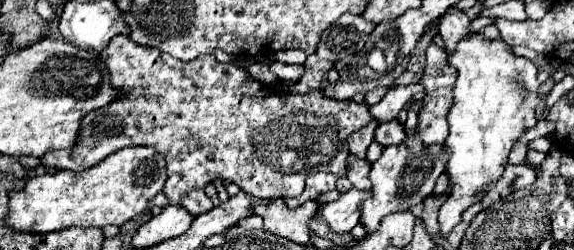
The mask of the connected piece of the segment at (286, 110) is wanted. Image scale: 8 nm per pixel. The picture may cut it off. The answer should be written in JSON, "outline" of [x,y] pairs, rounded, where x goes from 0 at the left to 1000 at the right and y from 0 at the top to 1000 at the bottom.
{"outline":[[[221,140],[193,156],[193,172],[176,204],[176,244],[193,284],[193,324],[200,364],[207,364],[207,396],[172,444],[159,444],[159,460],[145,476],[138,556],[124,604],[82,604],[71,644],[99,676],[145,684],[214,588],[267,588],[291,636],[291,724],[284,740],[284,772],[291,780],[294,820],[322,828],[336,868],[368,844],[368,796],[357,780],[357,748],[371,732],[375,708],[385,708],[389,724],[399,716],[430,764],[430,780],[455,796],[521,788],[538,692],[570,684],[598,708],[605,668],[601,644],[608,628],[605,548],[650,476],[639,420],[622,420],[618,404],[580,404],[559,364],[497,380],[490,364],[465,356],[427,276],[406,252],[382,252],[371,220],[347,220],[347,236],[319,252],[277,196],[235,172]]]}

